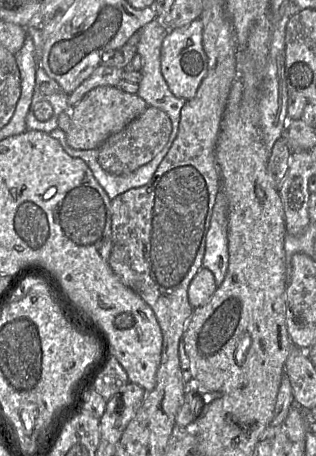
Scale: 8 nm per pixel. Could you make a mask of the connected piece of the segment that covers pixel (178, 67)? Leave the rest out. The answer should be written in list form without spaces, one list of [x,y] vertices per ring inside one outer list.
[[[200,18],[190,24],[170,29],[161,46],[161,73],[174,96],[189,100],[197,92],[199,85],[207,74],[208,59],[202,43],[203,23]]]

